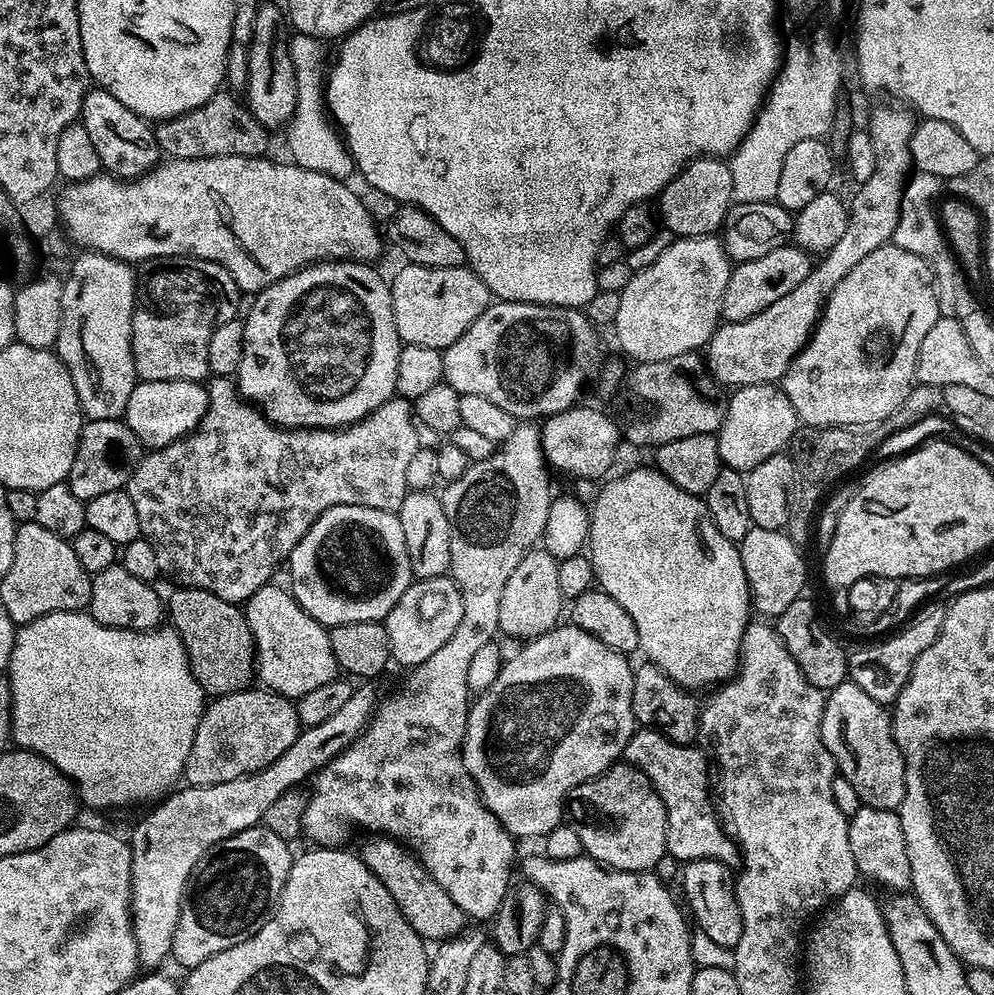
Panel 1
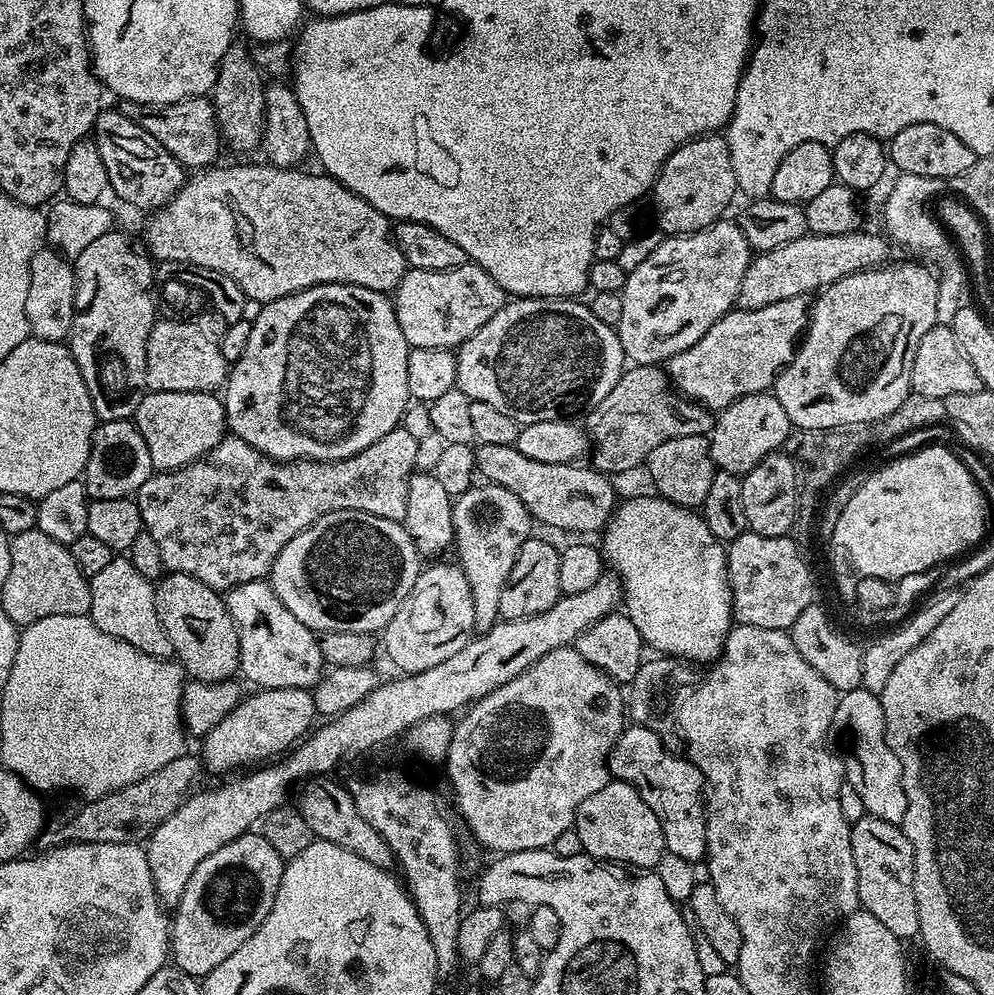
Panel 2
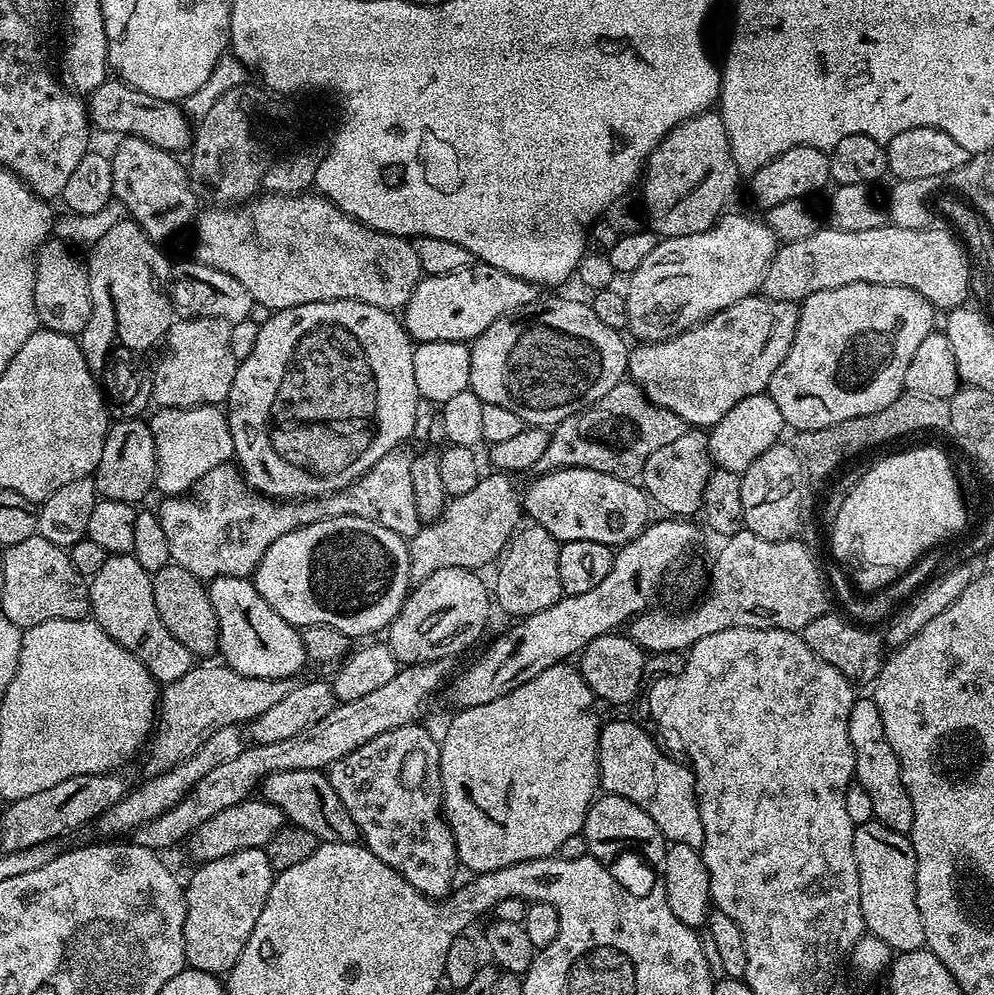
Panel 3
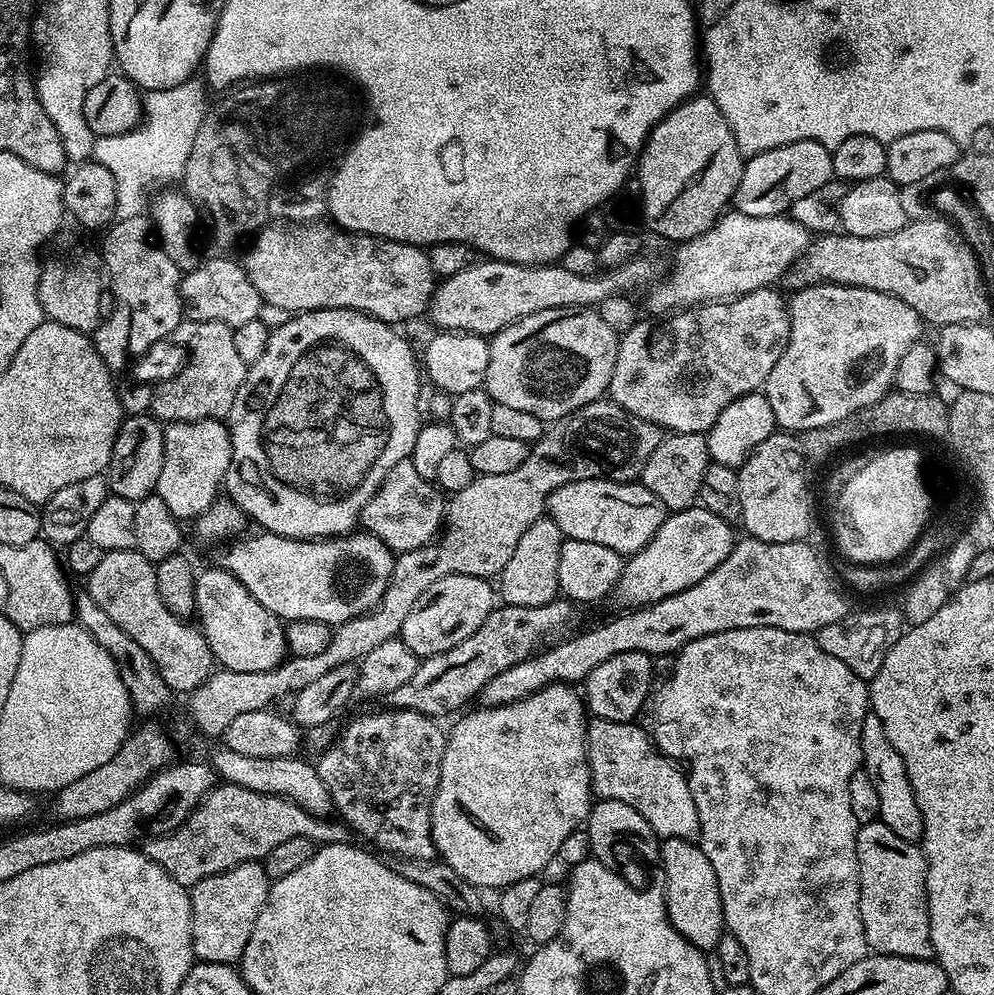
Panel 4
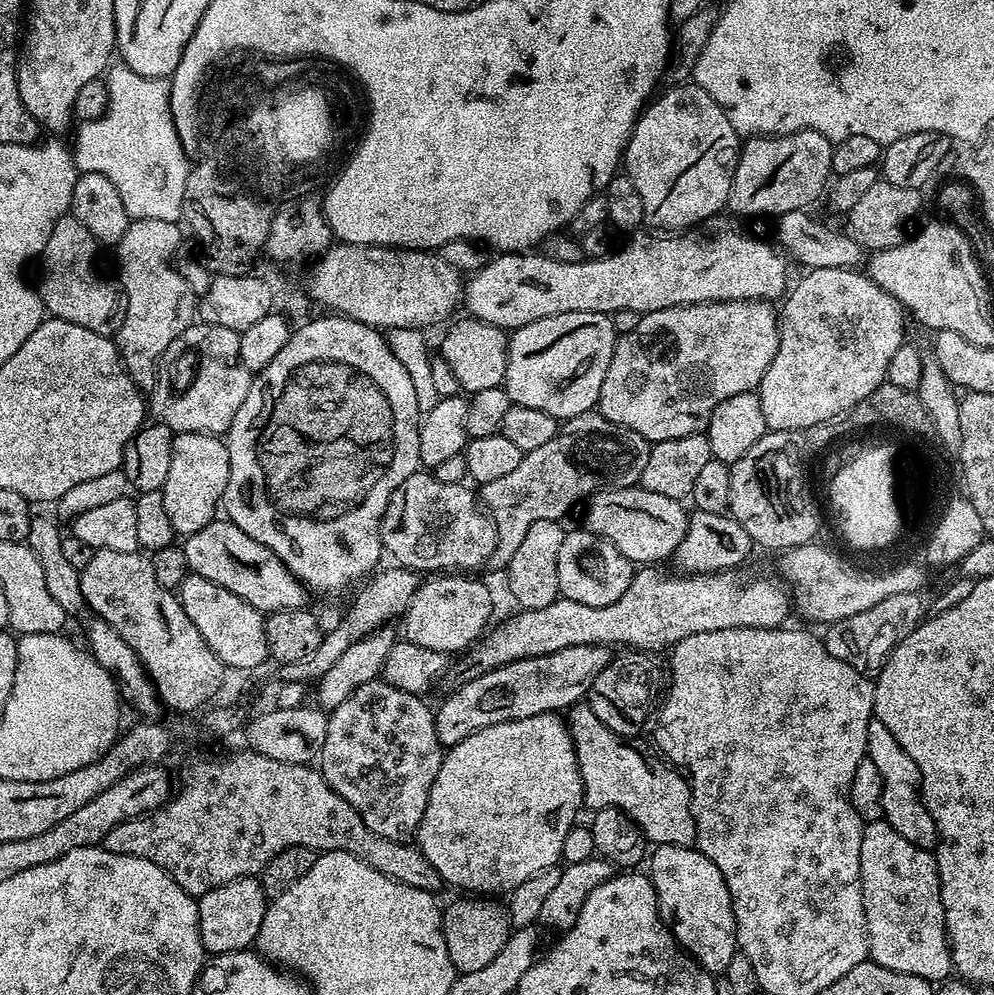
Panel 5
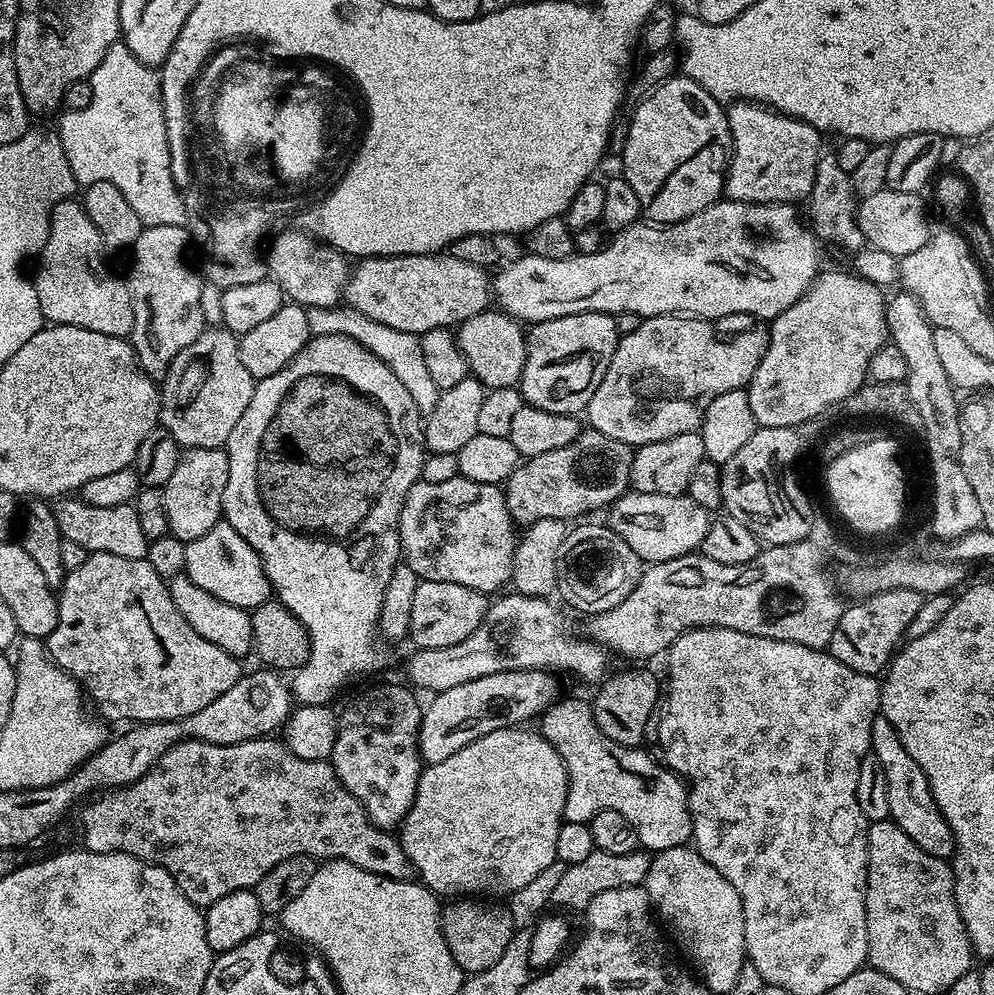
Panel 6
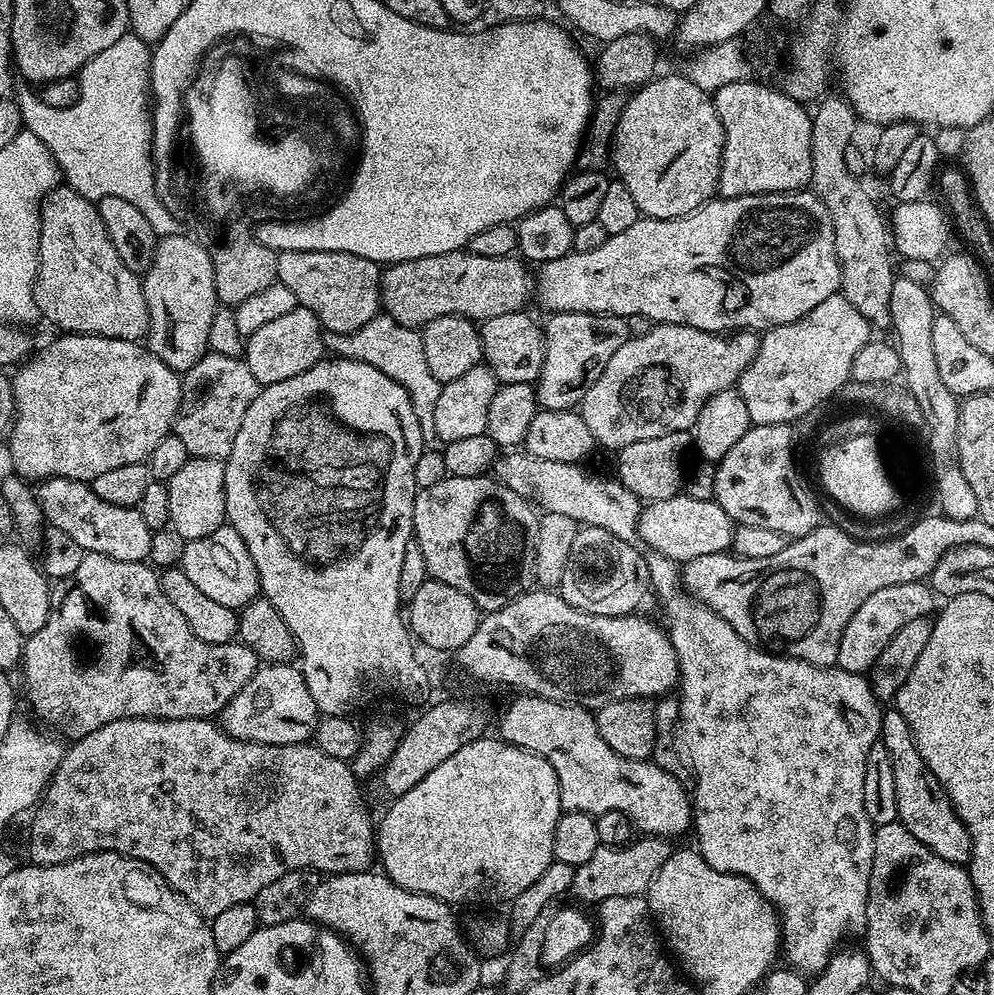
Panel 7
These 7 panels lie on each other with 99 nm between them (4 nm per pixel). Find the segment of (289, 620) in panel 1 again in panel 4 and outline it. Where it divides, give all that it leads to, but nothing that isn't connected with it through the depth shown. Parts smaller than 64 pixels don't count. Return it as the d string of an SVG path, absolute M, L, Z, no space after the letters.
M219 566L213 568L200 568L196 573L196 585L194 586L194 600L196 602L195 615L200 616L198 627L204 633L206 642L212 651L213 661L221 669L229 668L235 672L245 672L246 670L270 670L277 668L279 664L284 663L288 647L286 646L286 634L284 633L284 624L280 617L276 616L238 578L234 578L226 569Z

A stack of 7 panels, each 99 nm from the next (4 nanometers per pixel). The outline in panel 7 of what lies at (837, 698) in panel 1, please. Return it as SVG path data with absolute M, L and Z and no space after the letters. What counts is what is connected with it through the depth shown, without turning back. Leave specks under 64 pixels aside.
M895 710L885 711L880 718L880 739L894 770L894 794L898 798L898 820L922 842L938 858L946 858L946 862L967 865L972 857L972 839L968 827L958 818L952 808L950 798L944 793L944 788L936 781L934 774L922 762L912 737L906 718Z

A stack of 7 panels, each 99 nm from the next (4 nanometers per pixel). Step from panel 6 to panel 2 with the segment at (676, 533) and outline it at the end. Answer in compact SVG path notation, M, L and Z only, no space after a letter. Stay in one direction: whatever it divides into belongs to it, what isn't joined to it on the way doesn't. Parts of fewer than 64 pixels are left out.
M480 444L476 448L476 471L489 484L500 484L506 490L518 494L522 502L527 506L528 513L533 521L549 524L552 528L561 528L564 532L596 532L607 525L618 503L618 495L612 489L612 484L607 475L597 472L595 467L580 468L579 463L574 464L551 464L550 462L534 462L534 458L526 458L513 445L490 446Z

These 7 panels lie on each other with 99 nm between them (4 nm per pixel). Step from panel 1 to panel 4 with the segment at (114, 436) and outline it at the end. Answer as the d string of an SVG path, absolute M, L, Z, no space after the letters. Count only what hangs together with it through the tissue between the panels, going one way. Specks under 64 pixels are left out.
M128 414L120 423L118 434L114 438L114 450L110 454L110 462L106 469L109 493L121 496L133 502L153 495L158 482L158 474L162 474L164 461L164 430L165 425L151 414Z

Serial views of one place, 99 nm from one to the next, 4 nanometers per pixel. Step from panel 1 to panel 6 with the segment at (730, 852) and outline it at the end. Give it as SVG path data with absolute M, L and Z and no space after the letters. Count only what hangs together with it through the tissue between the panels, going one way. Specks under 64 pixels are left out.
M557 699L555 704L543 712L538 720L538 731L558 750L568 771L568 793L564 818L567 822L588 824L594 814L604 808L618 810L634 826L640 839L640 848L655 854L662 850L685 847L692 840L692 815L688 809L688 788L677 773L669 770L659 759L651 760L640 748L627 748L602 734L592 717L592 705L584 700Z

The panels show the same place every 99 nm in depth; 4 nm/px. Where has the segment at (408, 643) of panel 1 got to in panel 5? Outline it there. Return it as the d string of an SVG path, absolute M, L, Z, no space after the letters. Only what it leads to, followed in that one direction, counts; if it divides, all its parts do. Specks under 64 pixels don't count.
M440 574L425 579L404 611L403 639L426 646L426 650L449 654L460 654L471 648L484 635L492 616L491 590L482 581L472 578L468 574Z

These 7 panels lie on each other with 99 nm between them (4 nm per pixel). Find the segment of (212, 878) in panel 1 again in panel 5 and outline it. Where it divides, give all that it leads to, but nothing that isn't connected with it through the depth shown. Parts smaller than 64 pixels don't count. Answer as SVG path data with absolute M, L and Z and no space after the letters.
M243 876L234 882L226 882L199 897L200 937L205 953L243 952L256 943L256 935L262 926L270 900L255 876Z

